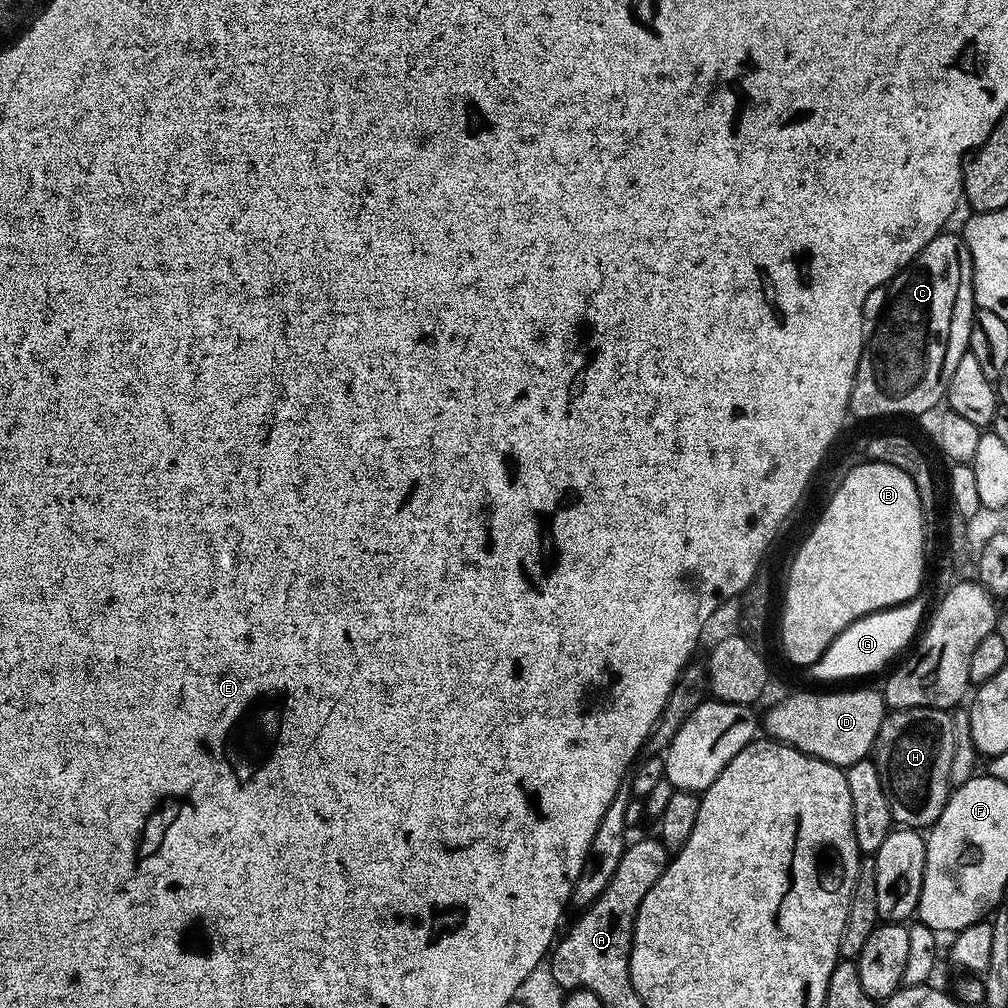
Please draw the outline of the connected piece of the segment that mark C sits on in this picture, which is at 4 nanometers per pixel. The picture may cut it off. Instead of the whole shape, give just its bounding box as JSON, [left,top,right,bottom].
[848,230,974,420]

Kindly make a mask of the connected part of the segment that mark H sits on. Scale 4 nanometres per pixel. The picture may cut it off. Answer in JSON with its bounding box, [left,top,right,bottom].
[870,708,955,830]

